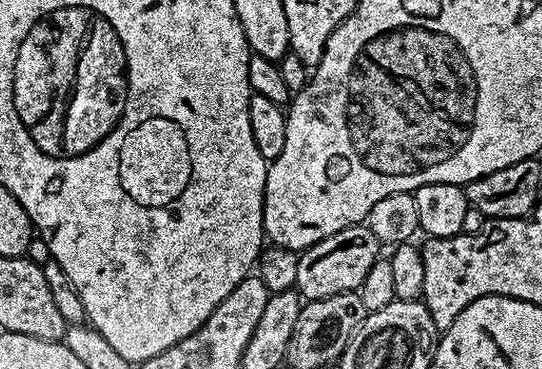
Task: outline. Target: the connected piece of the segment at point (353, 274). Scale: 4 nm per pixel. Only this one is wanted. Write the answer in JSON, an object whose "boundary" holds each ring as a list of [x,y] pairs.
{"boundary":[[[369,225],[340,229],[340,233],[332,233],[332,237],[324,237],[324,241],[316,241],[316,245],[299,254],[295,288],[306,301],[327,299],[349,291],[357,292],[362,286],[364,277],[368,277],[368,269],[372,269],[372,265],[380,258],[378,250],[380,250],[378,238],[376,233],[372,233]]]}

